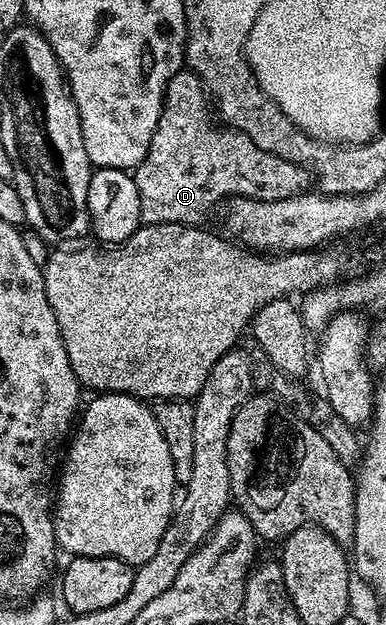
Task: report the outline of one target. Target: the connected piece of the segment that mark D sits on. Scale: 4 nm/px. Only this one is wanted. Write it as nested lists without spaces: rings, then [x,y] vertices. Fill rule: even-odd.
[[[189,68],[179,70],[176,76],[172,76],[172,80],[166,85],[166,95],[162,101],[162,111],[160,112],[160,120],[156,124],[156,132],[152,136],[152,144],[148,144],[148,152],[144,156],[144,160],[138,166],[134,167],[132,177],[136,188],[140,192],[140,212],[142,213],[142,221],[146,224],[160,224],[161,222],[179,222],[185,226],[202,226],[205,223],[206,213],[213,208],[214,205],[225,203],[231,198],[255,198],[256,200],[284,200],[291,198],[297,194],[307,193],[312,186],[312,174],[305,166],[297,166],[294,162],[284,160],[280,156],[272,156],[268,152],[264,152],[264,148],[249,138],[244,132],[232,130],[225,124],[217,124],[213,126],[210,123],[210,114],[212,118],[212,106],[208,101],[208,91],[202,85],[198,75]]]

